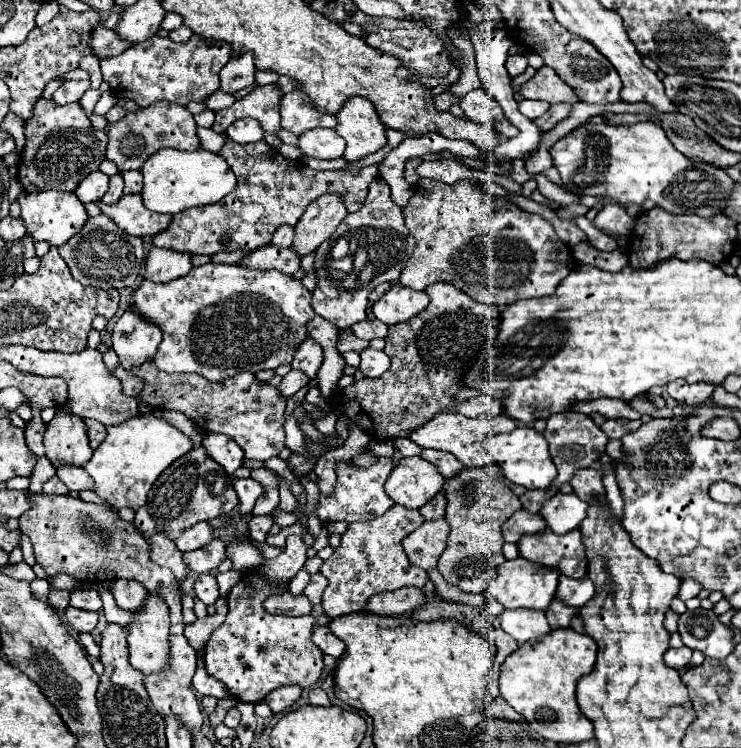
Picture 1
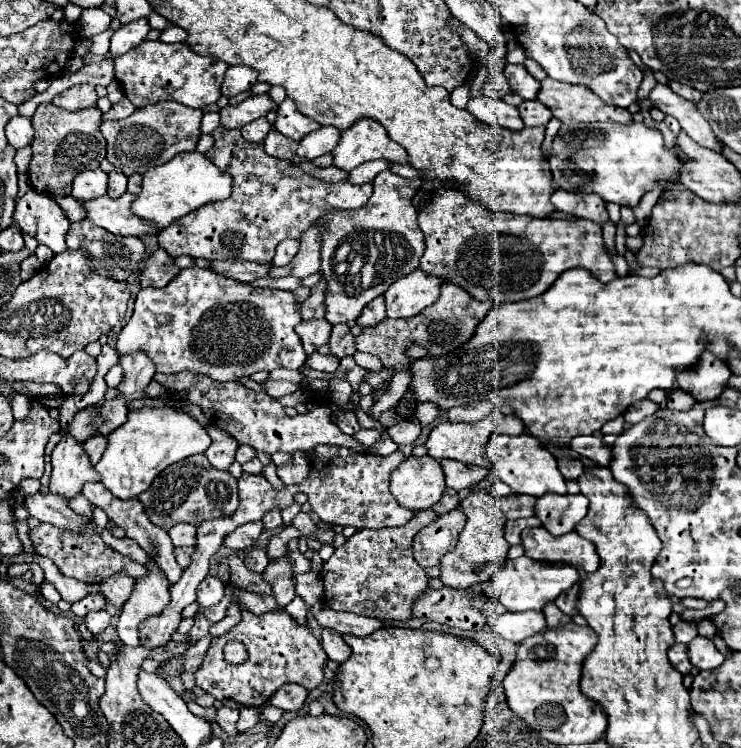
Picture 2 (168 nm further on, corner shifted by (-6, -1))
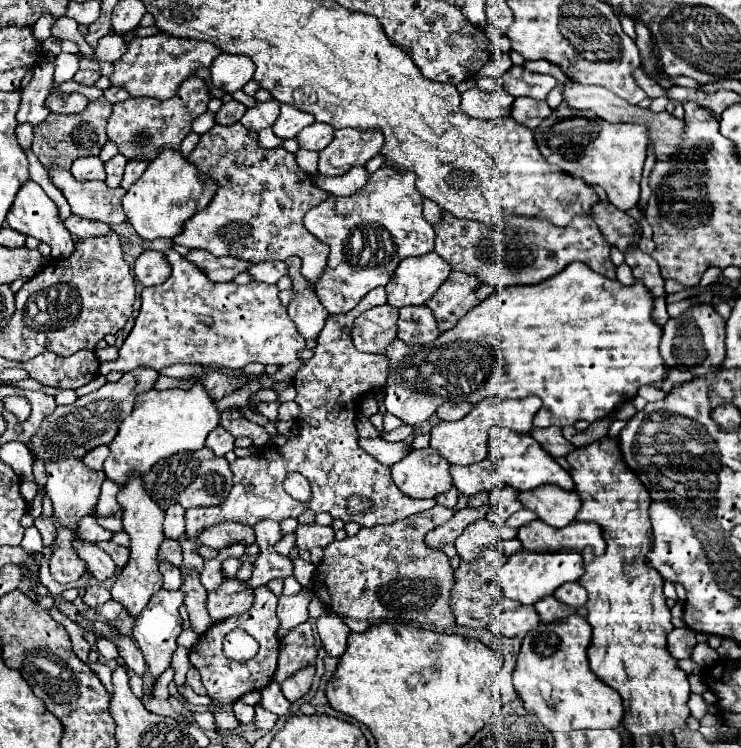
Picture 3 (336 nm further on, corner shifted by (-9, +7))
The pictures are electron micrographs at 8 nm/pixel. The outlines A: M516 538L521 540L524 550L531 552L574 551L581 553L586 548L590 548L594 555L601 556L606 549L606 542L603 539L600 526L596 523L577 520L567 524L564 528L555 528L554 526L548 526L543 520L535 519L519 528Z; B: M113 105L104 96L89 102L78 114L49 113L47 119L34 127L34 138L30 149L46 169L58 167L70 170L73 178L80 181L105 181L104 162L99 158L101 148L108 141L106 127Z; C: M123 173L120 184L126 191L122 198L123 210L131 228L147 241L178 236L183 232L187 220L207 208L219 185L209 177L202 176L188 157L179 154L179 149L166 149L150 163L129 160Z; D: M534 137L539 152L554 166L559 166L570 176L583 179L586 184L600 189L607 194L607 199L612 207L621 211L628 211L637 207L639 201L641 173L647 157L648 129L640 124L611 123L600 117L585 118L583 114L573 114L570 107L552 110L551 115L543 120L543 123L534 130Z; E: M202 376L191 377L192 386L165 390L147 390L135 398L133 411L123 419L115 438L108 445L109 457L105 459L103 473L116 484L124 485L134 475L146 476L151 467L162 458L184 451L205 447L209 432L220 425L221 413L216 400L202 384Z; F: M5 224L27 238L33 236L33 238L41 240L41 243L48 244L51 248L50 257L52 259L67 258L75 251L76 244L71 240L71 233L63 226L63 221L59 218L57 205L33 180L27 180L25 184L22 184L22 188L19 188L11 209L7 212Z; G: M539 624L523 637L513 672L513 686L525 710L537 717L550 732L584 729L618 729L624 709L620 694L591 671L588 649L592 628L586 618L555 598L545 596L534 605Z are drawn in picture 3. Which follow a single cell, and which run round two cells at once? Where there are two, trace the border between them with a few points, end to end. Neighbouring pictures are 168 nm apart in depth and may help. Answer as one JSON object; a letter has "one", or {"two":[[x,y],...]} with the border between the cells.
{"A":"one","B":{"two":[[98,157],[95,155],[81,156],[70,166],[70,169]]},"C":{"two":[[149,163],[141,175],[125,190]]},"D":"one","E":"one","F":"one","G":{"two":[[576,613],[568,615],[562,620],[540,623]]}}

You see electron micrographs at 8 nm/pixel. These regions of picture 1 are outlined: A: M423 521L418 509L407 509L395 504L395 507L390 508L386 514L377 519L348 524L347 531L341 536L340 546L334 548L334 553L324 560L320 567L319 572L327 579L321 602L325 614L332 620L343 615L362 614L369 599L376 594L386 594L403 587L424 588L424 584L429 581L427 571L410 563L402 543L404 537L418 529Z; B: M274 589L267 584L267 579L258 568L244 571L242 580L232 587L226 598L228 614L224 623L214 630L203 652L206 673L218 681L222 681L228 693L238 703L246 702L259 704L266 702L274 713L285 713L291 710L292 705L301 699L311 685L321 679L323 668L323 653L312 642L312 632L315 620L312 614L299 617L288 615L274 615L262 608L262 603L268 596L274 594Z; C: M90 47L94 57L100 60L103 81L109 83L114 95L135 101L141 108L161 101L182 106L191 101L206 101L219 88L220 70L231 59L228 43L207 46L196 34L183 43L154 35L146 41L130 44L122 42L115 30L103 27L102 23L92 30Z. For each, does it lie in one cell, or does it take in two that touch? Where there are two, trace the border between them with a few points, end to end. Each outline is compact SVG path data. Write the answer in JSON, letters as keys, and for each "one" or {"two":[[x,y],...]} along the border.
{"A":"one","B":{"two":[[305,689],[298,684],[278,686],[263,701]]},"C":{"two":[[131,45],[117,55],[100,60]]}}

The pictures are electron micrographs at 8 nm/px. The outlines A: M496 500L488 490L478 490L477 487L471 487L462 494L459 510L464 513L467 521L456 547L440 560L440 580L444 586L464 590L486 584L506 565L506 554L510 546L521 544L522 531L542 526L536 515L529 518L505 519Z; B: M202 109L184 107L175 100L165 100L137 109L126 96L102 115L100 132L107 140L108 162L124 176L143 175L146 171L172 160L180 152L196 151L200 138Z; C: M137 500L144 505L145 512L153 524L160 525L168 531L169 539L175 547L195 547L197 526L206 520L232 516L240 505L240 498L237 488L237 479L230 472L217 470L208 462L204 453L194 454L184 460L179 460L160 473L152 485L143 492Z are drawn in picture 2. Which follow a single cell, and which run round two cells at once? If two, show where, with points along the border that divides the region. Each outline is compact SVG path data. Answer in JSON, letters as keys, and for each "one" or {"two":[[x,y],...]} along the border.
{"A":{"two":[[507,519],[504,524],[504,539],[510,545]]},"B":{"two":[[137,109],[121,119],[102,120]]},"C":{"two":[[196,527],[189,522],[178,522],[168,531]]}}

